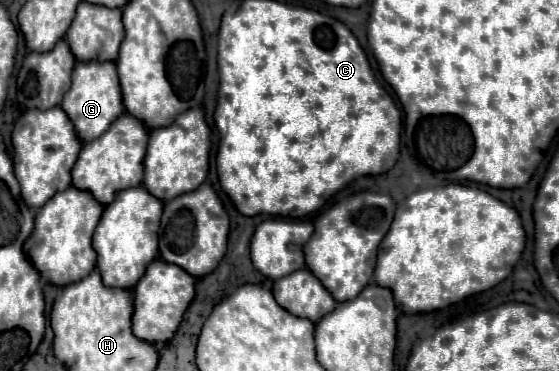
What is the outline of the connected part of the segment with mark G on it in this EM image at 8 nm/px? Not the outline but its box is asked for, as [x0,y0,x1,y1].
[60,61,124,143]

